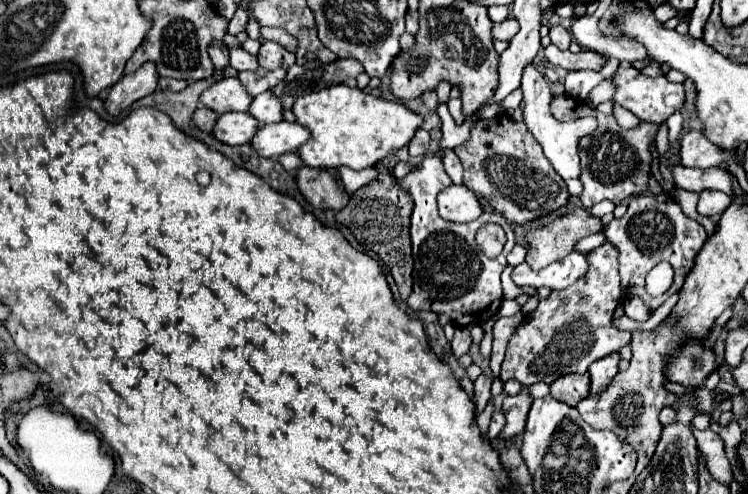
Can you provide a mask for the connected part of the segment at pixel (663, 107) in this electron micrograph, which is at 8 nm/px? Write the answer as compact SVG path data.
M622 61L618 71L612 77L618 85L614 101L618 105L622 105L624 109L632 111L640 121L664 123L672 113L676 113L684 107L684 85L682 83L670 83L664 75L662 77L646 77L636 67L632 67L632 63Z

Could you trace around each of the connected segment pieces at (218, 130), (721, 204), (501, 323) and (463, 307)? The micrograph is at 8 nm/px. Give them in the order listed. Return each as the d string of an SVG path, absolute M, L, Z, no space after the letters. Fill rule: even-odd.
M224 113L214 125L214 137L228 145L242 145L250 143L258 129L260 121L250 113Z
M702 191L700 193L700 201L698 201L698 213L712 217L712 215L720 215L726 211L726 207L732 203L732 199L726 193L720 191Z
M518 313L518 315L512 315L512 317L500 317L494 323L490 369L495 377L500 375L502 359L504 359L504 353L506 353L506 345L510 341L512 333L516 333L516 329L520 327L522 321L524 321L524 313Z
M438 103L436 111L442 119L440 149L436 153L426 155L422 163L418 163L404 179L396 179L396 183L406 193L410 193L414 201L412 225L410 225L412 253L414 253L414 291L408 299L408 307L414 313L432 311L436 315L446 315L456 327L482 325L484 321L492 319L502 305L504 295L500 285L500 273L508 263L506 255L514 247L514 233L510 229L510 223L504 217L500 217L500 213L484 213L480 219L468 225L456 225L440 217L436 203L436 197L440 193L440 183L452 183L442 165L444 151L456 149L458 145L470 139L470 131L478 123L478 111L472 117L468 117L462 125L454 125L454 119L446 103ZM484 223L498 223L506 231L506 249L496 259L488 259L476 243L478 225Z

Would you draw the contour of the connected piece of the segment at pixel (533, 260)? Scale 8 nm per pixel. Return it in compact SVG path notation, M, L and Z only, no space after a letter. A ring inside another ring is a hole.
M576 207L568 215L556 217L548 225L526 231L526 241L528 241L526 263L532 269L544 269L552 261L560 261L568 253L572 253L576 241L592 233L598 233L602 229L604 223L600 217L594 217L586 207Z

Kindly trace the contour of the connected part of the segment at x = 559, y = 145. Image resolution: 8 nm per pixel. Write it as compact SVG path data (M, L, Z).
M526 65L524 73L522 73L521 86L523 92L523 101L526 103L524 107L524 123L530 129L530 133L540 141L540 145L544 147L546 157L550 159L550 163L554 165L554 169L558 171L558 175L562 179L574 179L580 175L580 157L578 157L578 141L580 137L592 133L596 129L596 119L594 117L584 117L578 121L569 121L560 123L552 117L548 105L552 101L552 93L550 93L550 83L544 79L544 75L538 71L538 67L534 65Z

